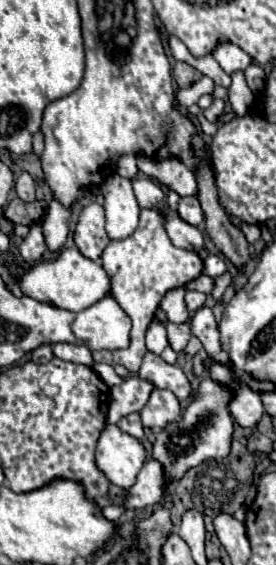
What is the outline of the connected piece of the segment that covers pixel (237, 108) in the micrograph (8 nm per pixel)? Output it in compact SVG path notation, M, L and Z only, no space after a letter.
M233 72L231 78L233 78L233 84L229 86L229 108L227 110L241 118L249 112L249 106L251 106L255 96L249 90L249 86L245 84L243 72Z

